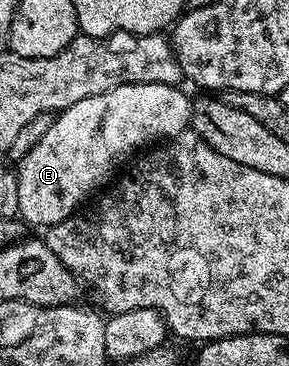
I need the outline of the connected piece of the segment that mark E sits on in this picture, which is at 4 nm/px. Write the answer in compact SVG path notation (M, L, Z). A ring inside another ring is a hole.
M136 83L80 99L80 103L72 103L72 107L61 110L55 116L52 127L48 127L44 139L40 139L40 143L36 143L36 147L32 147L32 151L28 151L26 158L17 166L21 220L30 227L49 227L74 216L87 204L86 197L93 198L99 192L98 185L105 186L127 164L126 157L133 158L139 150L151 143L187 132L191 108L192 97L178 85Z

